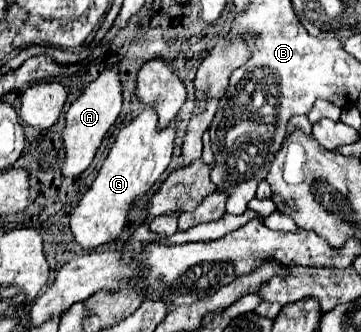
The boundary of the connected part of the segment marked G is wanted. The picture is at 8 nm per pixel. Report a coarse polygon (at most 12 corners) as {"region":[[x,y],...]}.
{"region":[[153,108],[119,130],[69,228],[93,250],[119,238],[167,170],[175,124]]}

